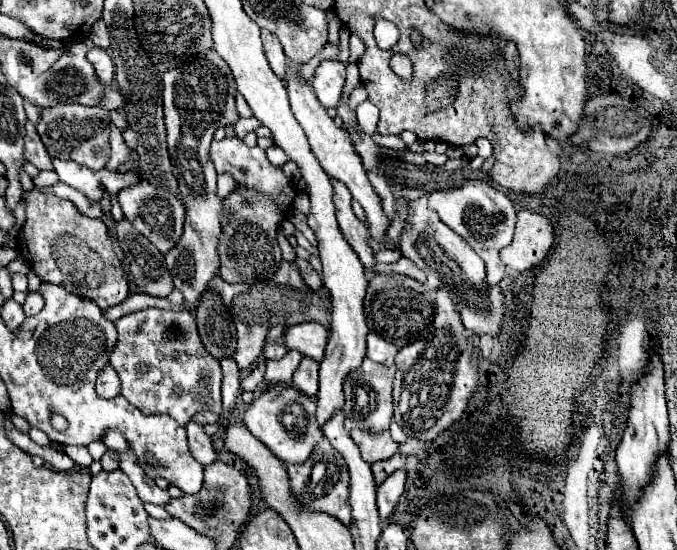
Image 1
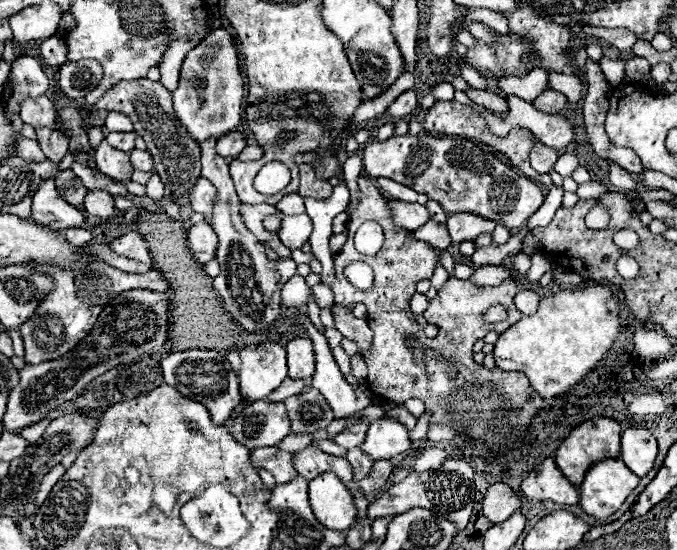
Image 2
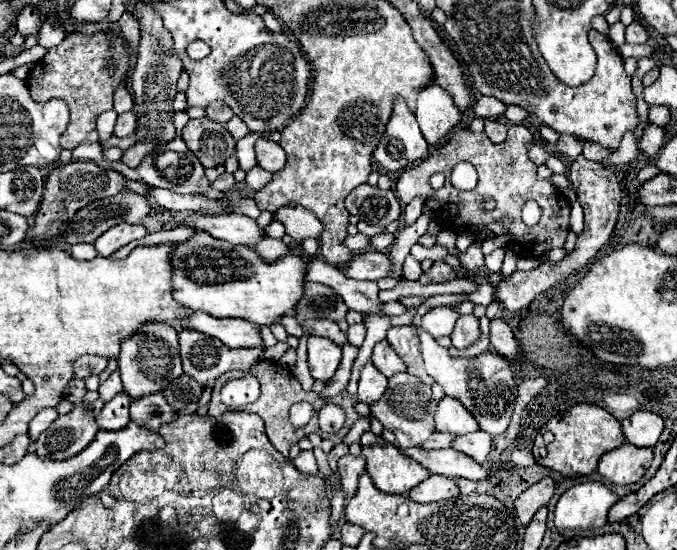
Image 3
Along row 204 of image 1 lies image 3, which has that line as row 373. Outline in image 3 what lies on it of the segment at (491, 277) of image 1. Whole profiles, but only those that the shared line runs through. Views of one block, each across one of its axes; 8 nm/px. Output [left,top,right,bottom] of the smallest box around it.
[418,328,518,436]

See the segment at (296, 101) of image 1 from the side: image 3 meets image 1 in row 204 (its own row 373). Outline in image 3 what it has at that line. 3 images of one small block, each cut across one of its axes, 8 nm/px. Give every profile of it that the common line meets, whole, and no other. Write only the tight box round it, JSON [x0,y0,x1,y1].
[358,362,388,404]

